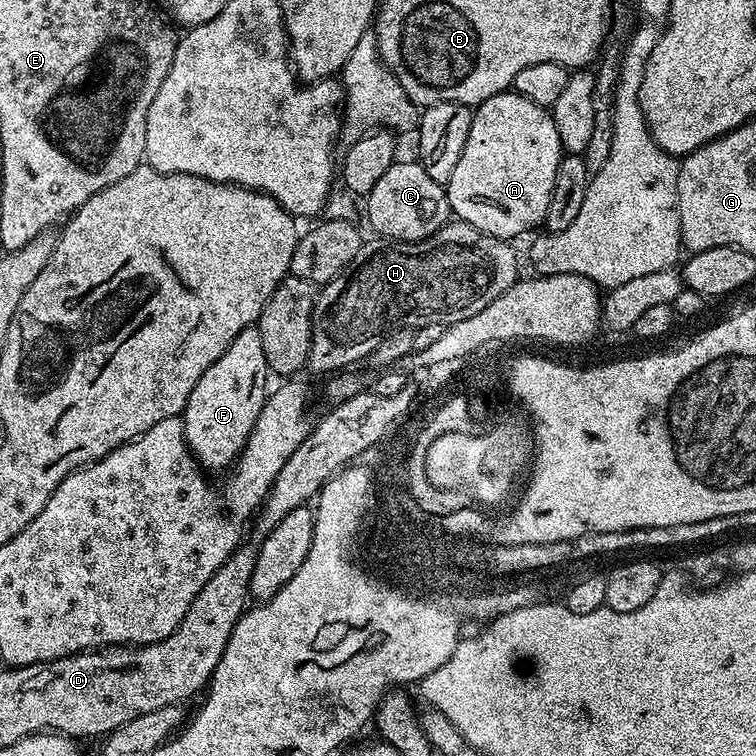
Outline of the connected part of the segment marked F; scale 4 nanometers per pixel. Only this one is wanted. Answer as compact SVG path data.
M256 326L242 330L242 334L238 334L230 346L226 346L222 358L218 358L218 362L214 362L214 366L210 366L202 378L198 378L194 390L190 390L182 419L188 449L201 469L212 473L220 472L223 468L231 469L235 465L254 430L254 422L258 422L258 414L270 391L268 379L270 373L266 354L262 354L262 338Z

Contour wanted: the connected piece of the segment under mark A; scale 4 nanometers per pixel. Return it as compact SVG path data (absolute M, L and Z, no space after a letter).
M515 90L486 98L475 105L466 146L462 146L458 166L454 166L454 174L450 174L446 185L451 215L499 240L511 241L512 236L520 236L531 228L539 229L546 218L561 157L558 126L554 126L549 109L530 102L530 98Z

